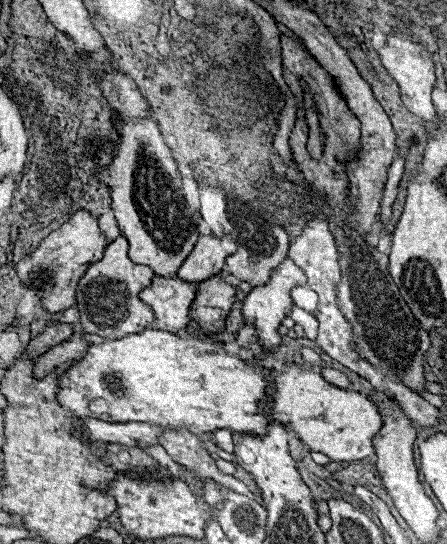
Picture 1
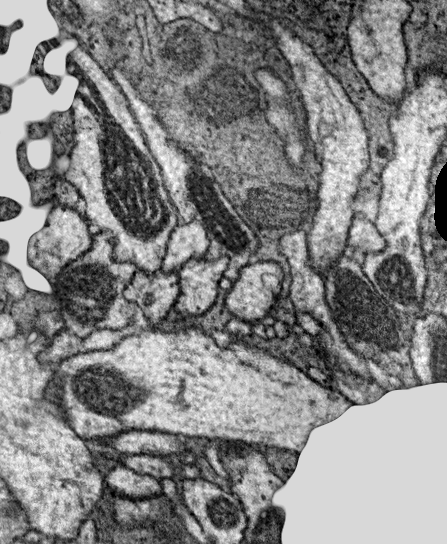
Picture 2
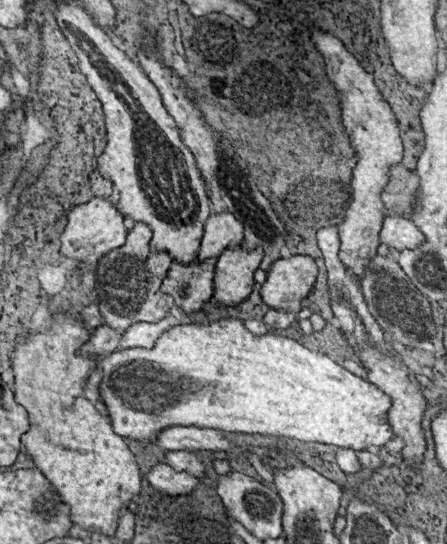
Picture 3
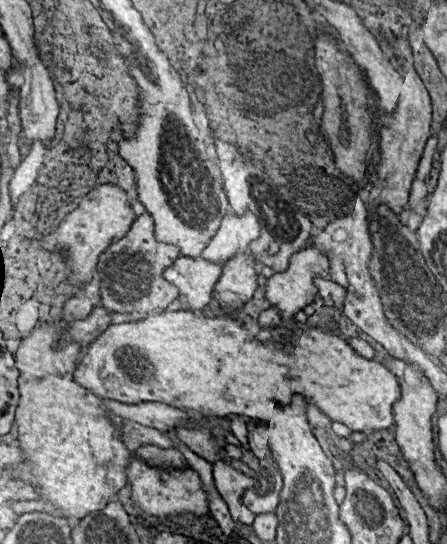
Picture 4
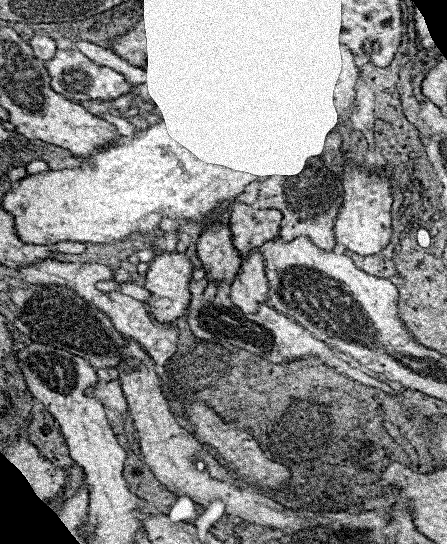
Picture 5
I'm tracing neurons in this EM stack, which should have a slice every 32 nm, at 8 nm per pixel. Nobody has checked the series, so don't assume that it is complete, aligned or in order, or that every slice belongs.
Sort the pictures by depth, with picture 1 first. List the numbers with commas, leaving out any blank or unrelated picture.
1, 4, 5, 2, 3

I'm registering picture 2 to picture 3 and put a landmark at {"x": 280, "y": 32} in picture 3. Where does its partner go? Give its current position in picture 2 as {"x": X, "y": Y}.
{"x": 248, "y": 39}

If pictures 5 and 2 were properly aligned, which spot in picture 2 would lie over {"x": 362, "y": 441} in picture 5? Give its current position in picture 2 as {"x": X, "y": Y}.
{"x": 175, "y": 57}

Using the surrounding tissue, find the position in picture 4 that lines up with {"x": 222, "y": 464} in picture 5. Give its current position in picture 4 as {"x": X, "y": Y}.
{"x": 362, "y": 103}

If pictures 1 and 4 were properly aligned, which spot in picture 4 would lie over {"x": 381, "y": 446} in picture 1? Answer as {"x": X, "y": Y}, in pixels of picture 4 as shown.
{"x": 401, "y": 419}

